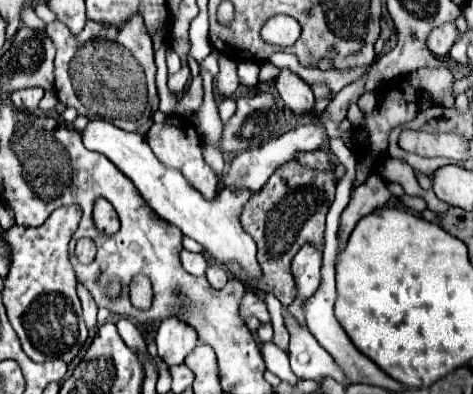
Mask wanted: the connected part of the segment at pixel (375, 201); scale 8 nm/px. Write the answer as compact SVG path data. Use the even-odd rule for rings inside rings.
M371 175L363 185L355 187L351 191L351 201L341 213L339 223L339 251L345 249L345 243L357 225L357 221L375 209L381 209L389 201L391 193L385 185L385 181L379 175Z

